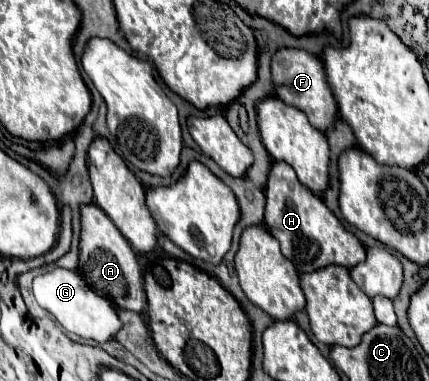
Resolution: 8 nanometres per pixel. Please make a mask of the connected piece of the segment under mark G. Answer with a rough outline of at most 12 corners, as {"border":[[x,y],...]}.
{"border":[[75,270],[33,280],[37,304],[95,342],[121,330],[115,304]]}

